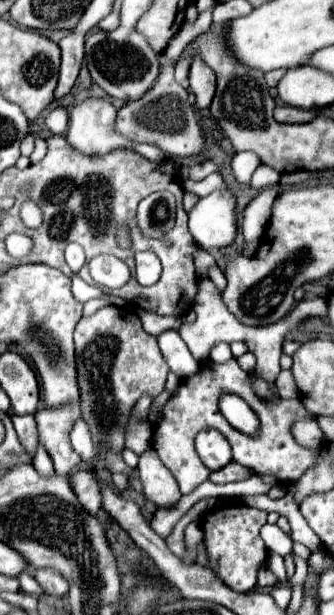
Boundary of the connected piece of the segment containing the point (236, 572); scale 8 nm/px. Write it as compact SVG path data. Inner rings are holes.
M246 504L230 508L214 508L202 516L202 532L210 556L210 568L234 590L248 592L256 586L256 574L266 562L266 544L260 538L260 528L266 524L266 512Z

